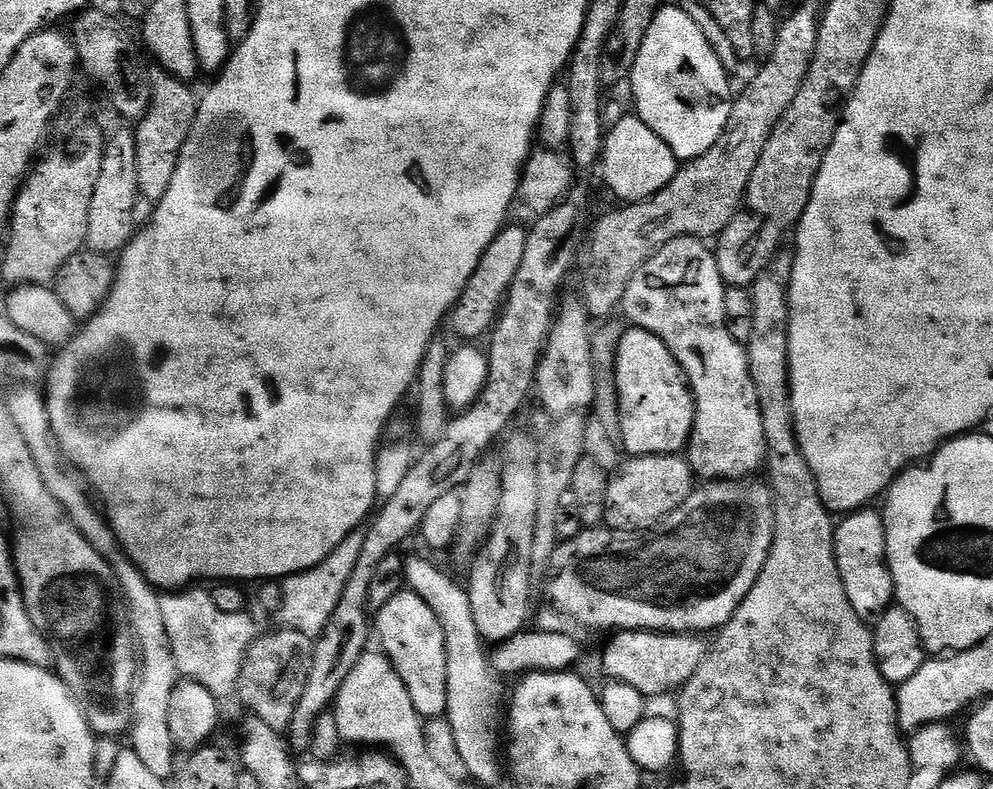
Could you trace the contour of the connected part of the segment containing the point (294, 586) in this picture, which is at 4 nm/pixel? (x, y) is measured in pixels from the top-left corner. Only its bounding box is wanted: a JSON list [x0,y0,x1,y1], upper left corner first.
[278,535,362,638]

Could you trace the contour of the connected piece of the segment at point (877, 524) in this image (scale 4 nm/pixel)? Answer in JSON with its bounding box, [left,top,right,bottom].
[832,506,896,622]

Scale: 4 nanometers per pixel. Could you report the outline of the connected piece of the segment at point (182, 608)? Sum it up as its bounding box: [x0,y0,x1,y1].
[161,586,258,698]

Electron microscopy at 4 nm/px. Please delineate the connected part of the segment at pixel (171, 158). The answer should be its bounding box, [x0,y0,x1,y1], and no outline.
[135,70,198,202]

